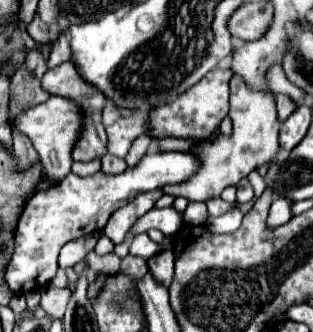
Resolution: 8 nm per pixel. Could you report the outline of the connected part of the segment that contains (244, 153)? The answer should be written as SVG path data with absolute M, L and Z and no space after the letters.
M232 76L230 80L230 118L232 118L232 136L226 138L224 134L214 144L200 144L194 146L198 154L204 154L204 166L198 174L194 174L190 180L182 184L170 184L164 186L164 194L170 194L174 198L182 196L186 200L200 200L206 202L210 198L218 198L222 190L230 184L238 184L242 178L246 178L252 170L256 170L262 164L270 164L278 152L278 130L280 122L276 118L276 104L270 94L264 92L252 92L244 86L244 82L238 76Z

